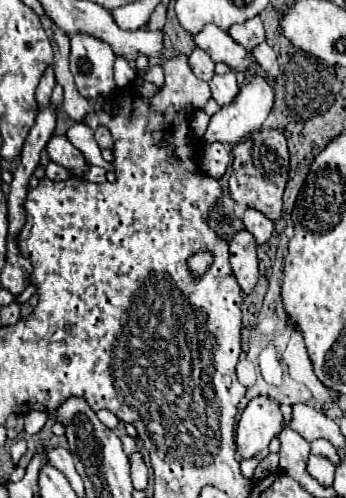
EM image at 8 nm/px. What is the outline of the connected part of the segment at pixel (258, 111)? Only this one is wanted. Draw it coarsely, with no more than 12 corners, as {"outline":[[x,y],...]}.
{"outline":[[250,73],[204,139],[236,145],[274,109],[274,85]]}

